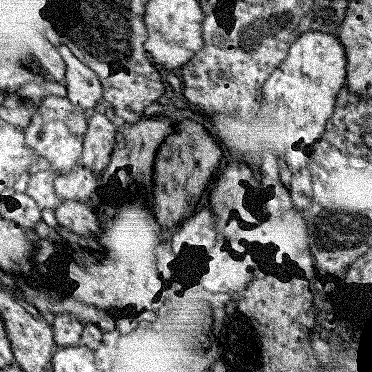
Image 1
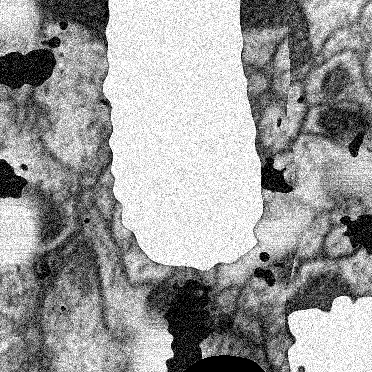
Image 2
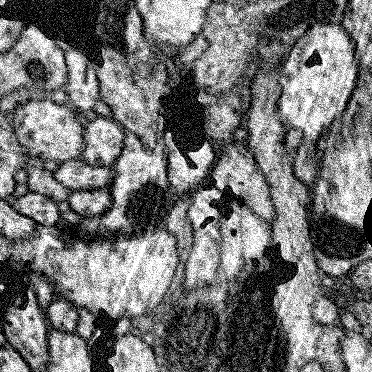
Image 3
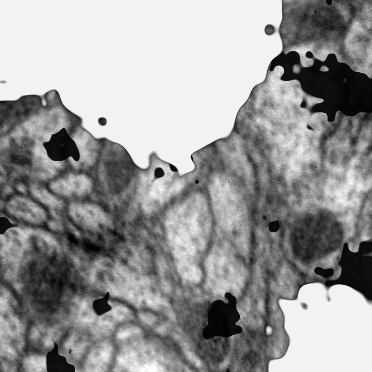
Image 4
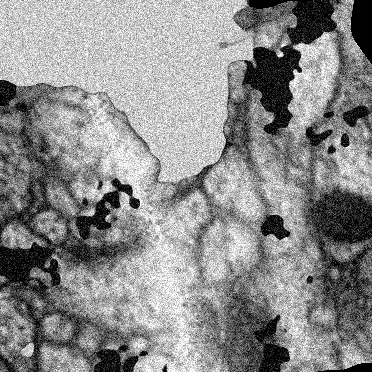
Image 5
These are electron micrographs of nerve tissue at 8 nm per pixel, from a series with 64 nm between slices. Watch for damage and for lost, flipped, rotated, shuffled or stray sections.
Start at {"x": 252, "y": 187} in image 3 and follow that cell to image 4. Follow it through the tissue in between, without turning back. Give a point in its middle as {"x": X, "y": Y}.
{"x": 234, "y": 218}

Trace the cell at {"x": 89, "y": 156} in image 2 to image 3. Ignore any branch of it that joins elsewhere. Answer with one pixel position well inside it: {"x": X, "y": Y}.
{"x": 319, "y": 76}

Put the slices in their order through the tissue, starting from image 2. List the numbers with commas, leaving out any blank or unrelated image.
2, 4, 1, 5, 3

